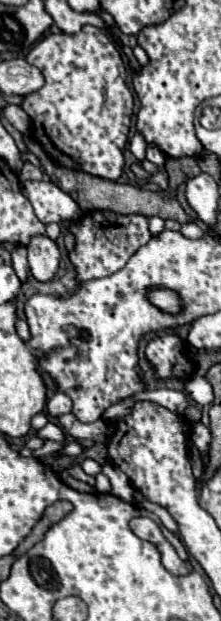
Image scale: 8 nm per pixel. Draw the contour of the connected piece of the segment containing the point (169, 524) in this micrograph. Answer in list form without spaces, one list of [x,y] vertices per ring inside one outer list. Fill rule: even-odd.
[[[146,500],[146,510],[152,510],[152,512],[156,512],[158,516],[160,516],[160,520],[166,524],[166,528],[170,530],[170,532],[176,532],[178,530],[178,526],[174,524],[174,520],[172,520],[172,516],[164,510],[164,508],[160,508],[160,506],[156,506],[156,504],[152,504],[152,502],[148,502]]]

